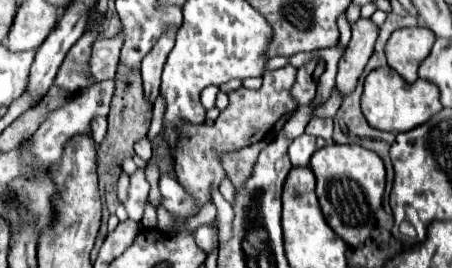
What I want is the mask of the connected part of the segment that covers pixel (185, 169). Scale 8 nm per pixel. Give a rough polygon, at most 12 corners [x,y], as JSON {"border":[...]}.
{"border":[[296,67],[238,89],[212,127],[188,129],[176,175],[196,209],[228,177],[222,155],[262,141],[296,109]]}

